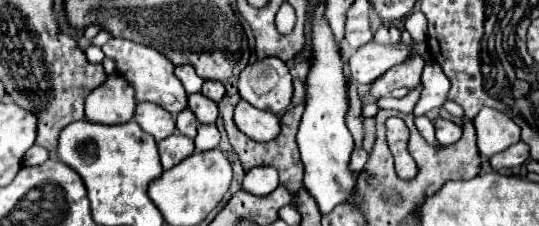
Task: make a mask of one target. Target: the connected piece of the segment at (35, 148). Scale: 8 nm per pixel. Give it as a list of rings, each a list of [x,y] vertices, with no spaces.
[[[34,144],[25,154],[23,165],[35,166],[45,162],[49,157],[49,152],[36,144]]]

